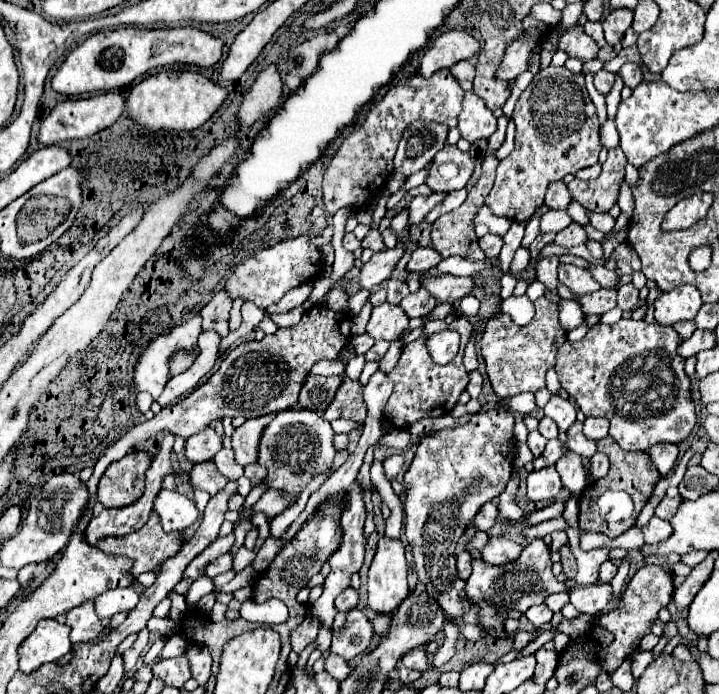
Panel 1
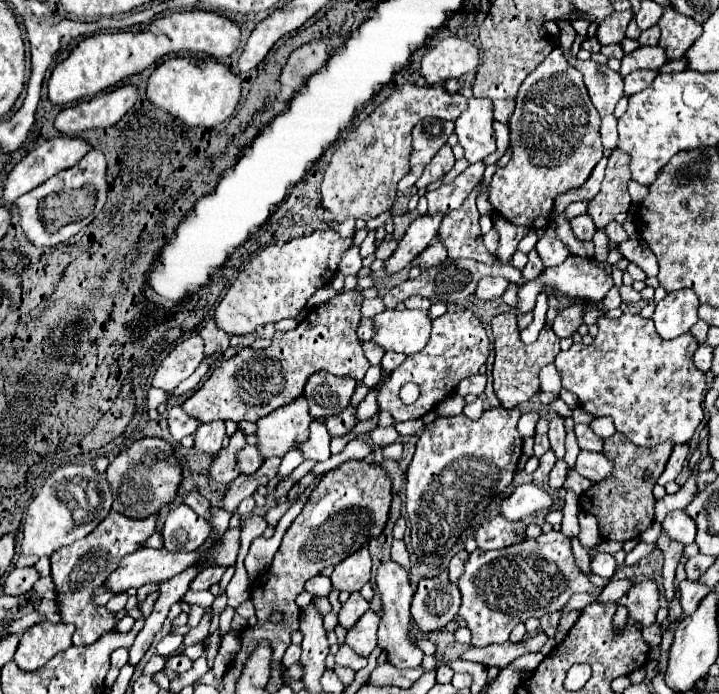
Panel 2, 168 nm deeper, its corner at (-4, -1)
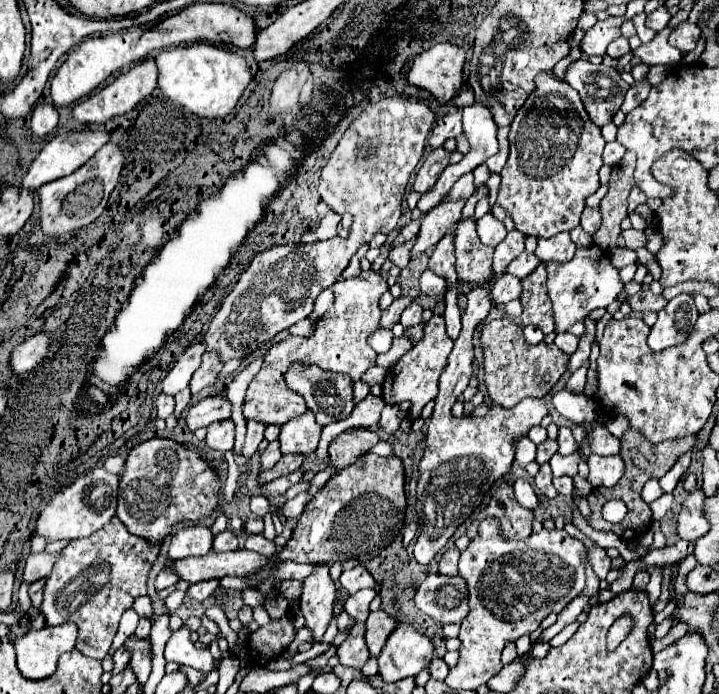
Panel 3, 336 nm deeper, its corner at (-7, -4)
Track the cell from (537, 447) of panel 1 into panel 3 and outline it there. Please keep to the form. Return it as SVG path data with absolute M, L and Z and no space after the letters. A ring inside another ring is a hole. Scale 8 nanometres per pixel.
M547 439L547 441L543 441L543 443L539 443L537 445L537 457L535 457L535 461L539 463L539 465L543 465L543 463L547 463L549 459L551 459L551 455L557 451L557 441L555 439Z

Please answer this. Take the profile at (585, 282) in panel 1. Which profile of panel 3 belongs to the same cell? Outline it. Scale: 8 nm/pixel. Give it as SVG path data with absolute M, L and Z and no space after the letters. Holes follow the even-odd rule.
M599 245L577 247L575 257L567 263L549 261L547 267L547 291L553 303L555 313L555 333L565 333L571 325L585 321L591 311L605 309L615 297L623 291L623 281L619 277L619 269L611 265L609 251L601 249Z

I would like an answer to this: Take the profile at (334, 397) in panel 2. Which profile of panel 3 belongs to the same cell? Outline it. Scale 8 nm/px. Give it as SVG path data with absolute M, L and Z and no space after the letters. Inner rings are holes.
M297 361L285 373L285 383L289 389L293 389L295 393L299 393L305 399L307 409L315 413L317 423L323 427L333 421L341 421L341 419L349 417L353 411L353 405L355 405L353 403L353 381L345 373L323 371L317 365L303 365Z

